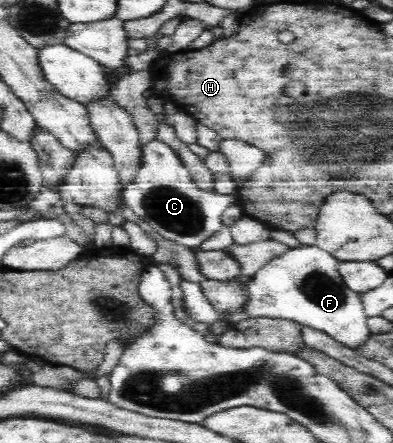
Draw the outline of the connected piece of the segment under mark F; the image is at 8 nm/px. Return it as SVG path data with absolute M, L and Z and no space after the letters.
M301 244L294 248L290 247L282 256L272 259L266 263L249 282L249 291L251 294L250 302L245 308L245 313L255 317L266 318L285 318L300 325L320 330L340 342L343 346L350 349L364 348L373 332L367 323L365 314L365 303L362 302L360 293L350 290L342 280L338 272L340 261L334 258L326 250L322 250L318 245Z

